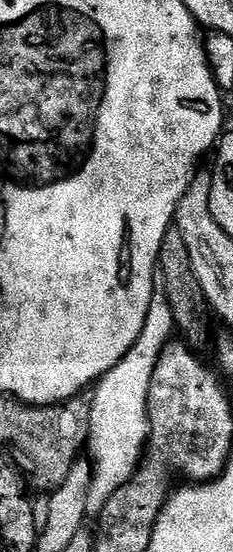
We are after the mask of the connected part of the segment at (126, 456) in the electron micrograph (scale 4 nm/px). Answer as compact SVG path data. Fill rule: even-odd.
M157 289L151 298L149 313L146 314L145 326L141 331L141 336L137 337L137 341L130 347L129 353L109 373L103 375L94 386L93 392L95 391L95 393L92 392L90 398L90 431L87 434L85 444L88 458L92 464L90 489L86 501L86 511L90 518L98 518L113 493L131 480L133 473L139 467L139 460L145 454L145 444L148 437L149 383L152 380L153 369L156 368L159 355L172 340L175 330L174 319L166 297L160 289Z

